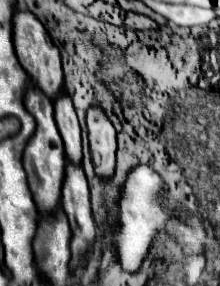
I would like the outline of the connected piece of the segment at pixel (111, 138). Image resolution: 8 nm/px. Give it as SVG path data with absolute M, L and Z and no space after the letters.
M96 104L88 108L86 124L88 124L88 140L90 140L90 152L92 152L96 174L108 178L114 174L114 166L116 166L116 158L114 158L116 130L108 120L106 112Z

